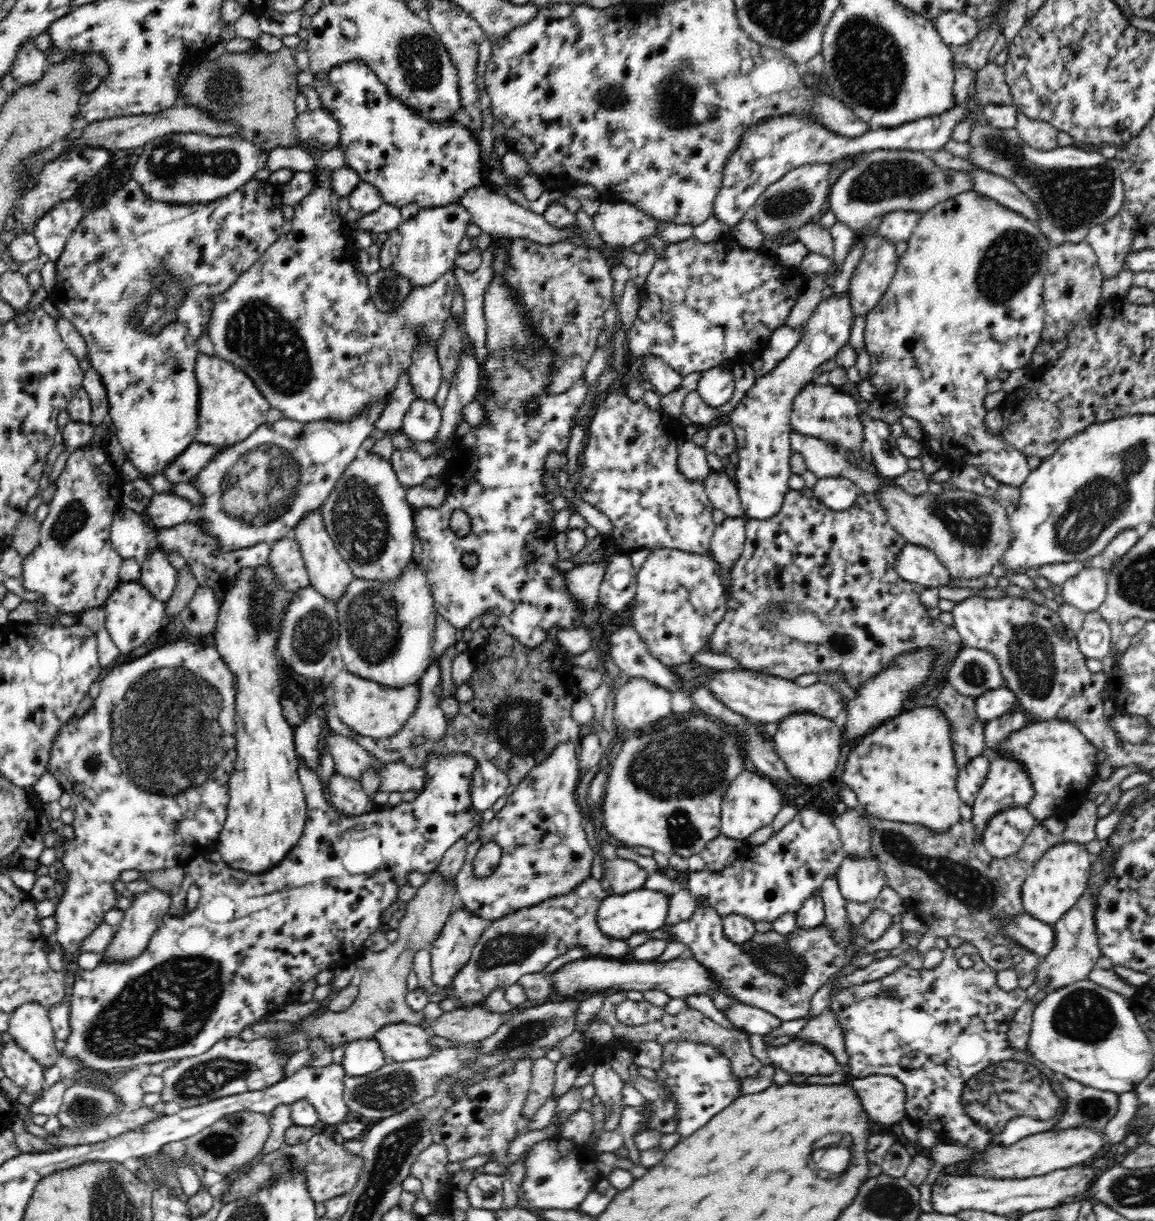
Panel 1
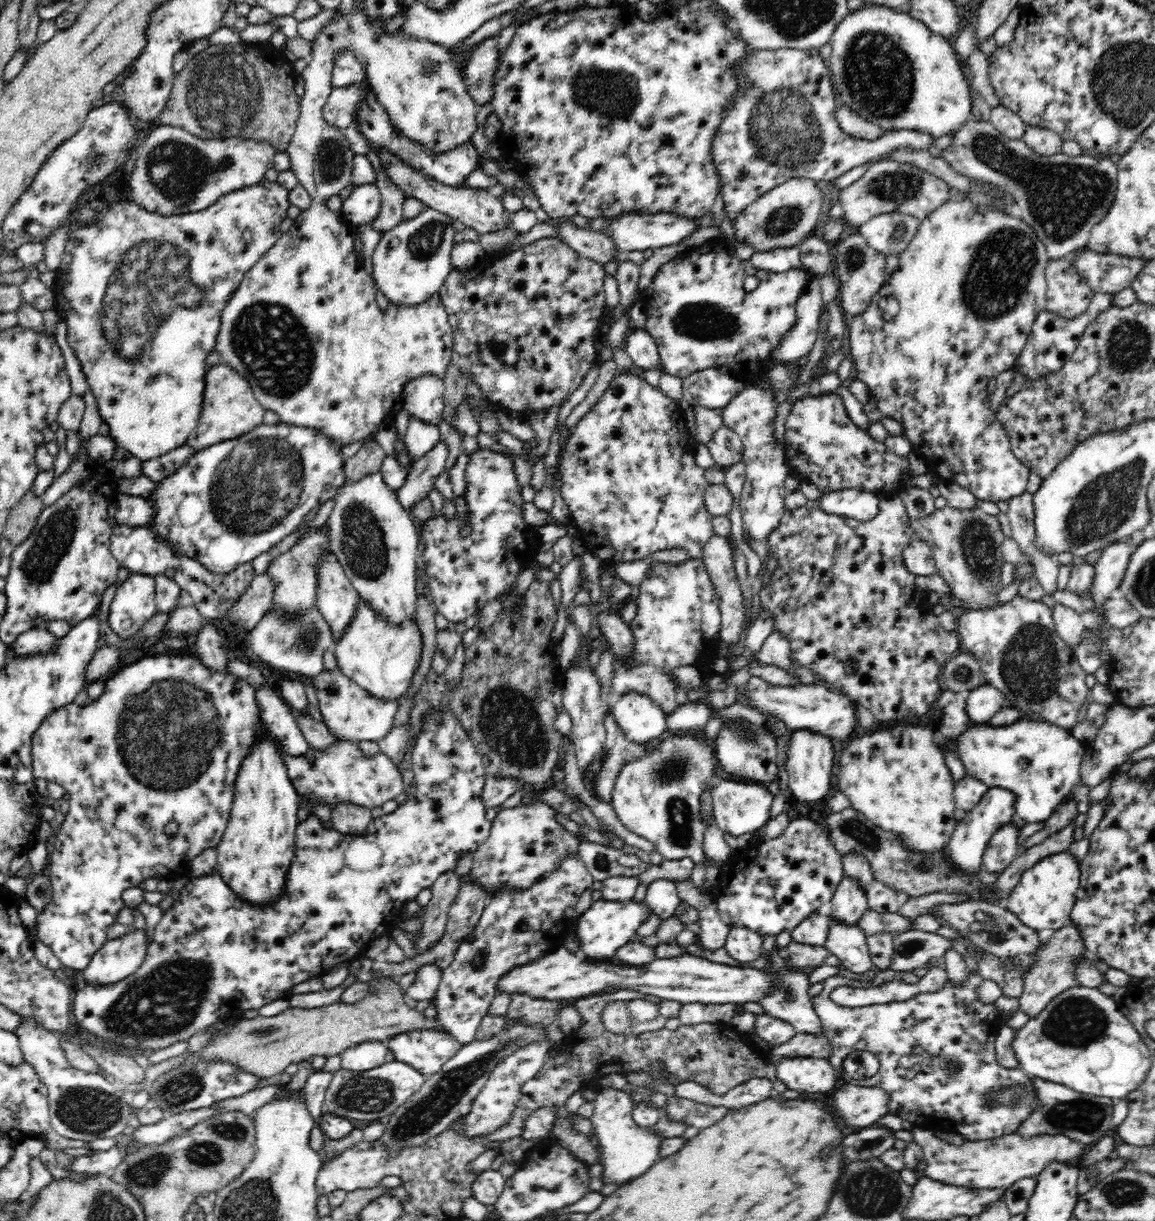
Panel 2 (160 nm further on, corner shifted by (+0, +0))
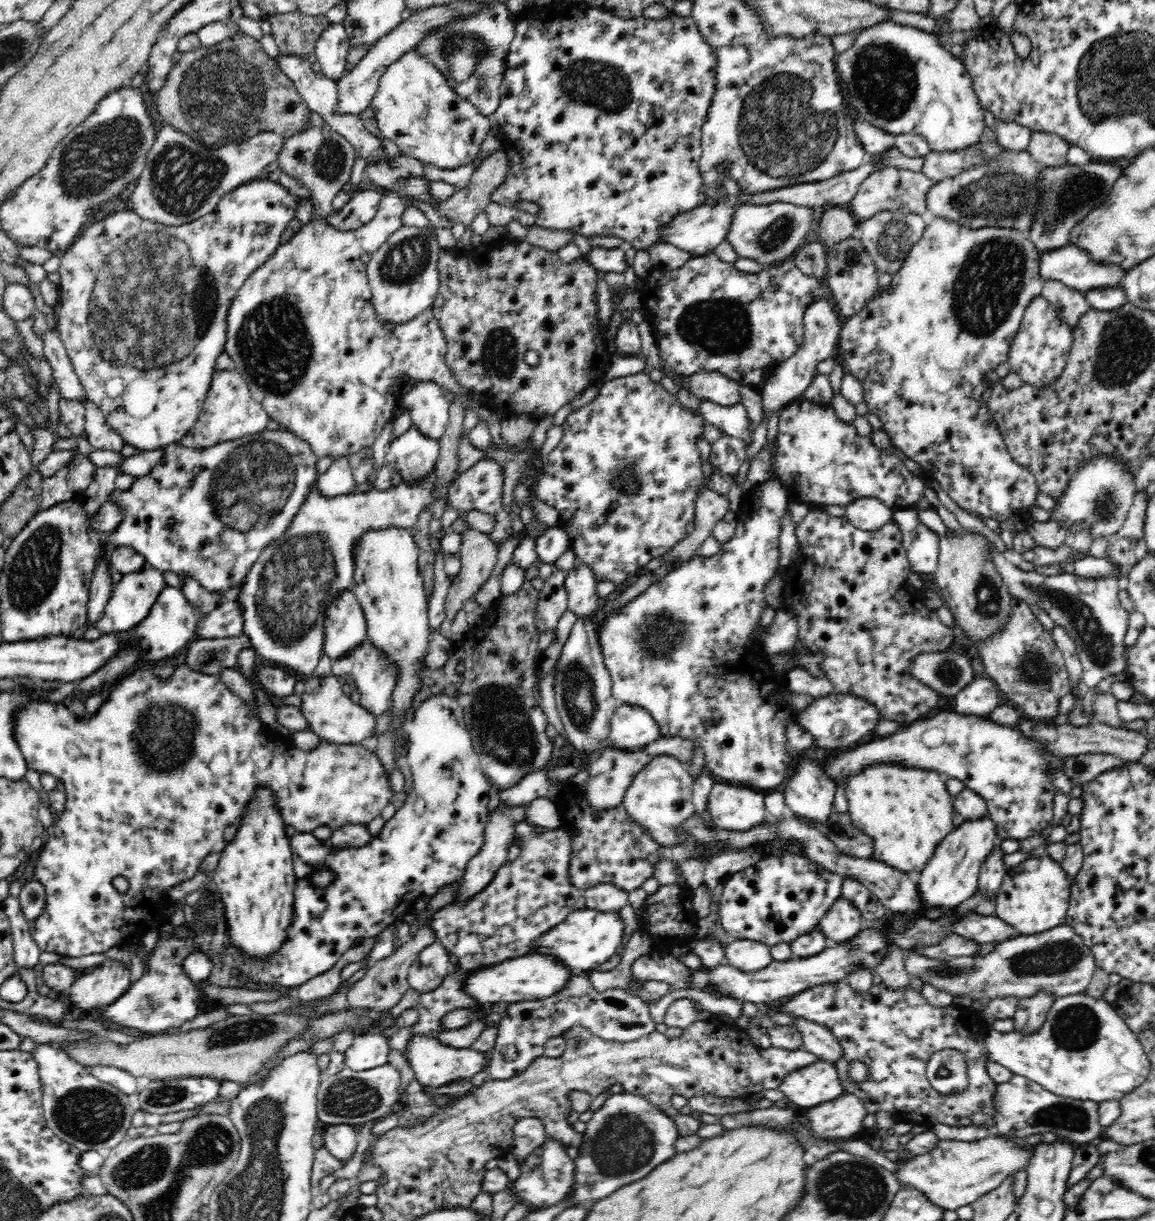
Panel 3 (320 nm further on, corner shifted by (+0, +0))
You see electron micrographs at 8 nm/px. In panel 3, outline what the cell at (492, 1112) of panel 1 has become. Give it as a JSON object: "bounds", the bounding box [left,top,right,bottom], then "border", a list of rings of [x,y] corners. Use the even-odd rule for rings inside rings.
{"bounds":[487,971,656,1080],"border":[[[589,971],[572,973],[570,978],[568,978],[568,982],[558,992],[554,992],[552,996],[546,996],[546,998],[540,998],[540,1000],[511,1003],[498,1026],[495,1046],[487,1054],[488,1072],[494,1080],[505,1080],[517,1076],[534,1059],[543,1054],[544,1045],[550,1038],[562,1036],[569,1028],[576,1025],[582,1025],[588,1029],[588,1032],[608,1041],[625,1043],[637,1040],[655,1030],[656,1023],[652,1021],[648,1007],[647,1001],[636,995],[631,995],[628,990],[622,988],[608,988],[608,990],[597,991],[592,984]]]}

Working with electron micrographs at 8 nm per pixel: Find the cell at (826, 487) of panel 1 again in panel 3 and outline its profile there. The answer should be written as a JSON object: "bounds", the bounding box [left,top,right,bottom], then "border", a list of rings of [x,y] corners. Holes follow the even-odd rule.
{"bounds":[846,498,894,532],"border":[[[863,498],[850,503],[846,510],[848,522],[856,528],[868,532],[879,531],[892,521],[894,508],[876,498]]]}

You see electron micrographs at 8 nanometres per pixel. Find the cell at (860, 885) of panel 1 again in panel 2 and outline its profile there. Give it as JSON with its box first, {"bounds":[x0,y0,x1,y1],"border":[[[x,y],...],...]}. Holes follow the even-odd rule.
{"bounds":[828,877,867,926],"border":[[[843,877],[831,900],[831,909],[828,914],[830,920],[842,923],[842,925],[858,926],[857,922],[867,910],[866,895],[860,883]]]}

